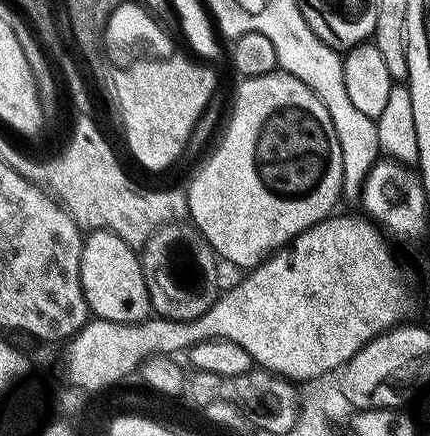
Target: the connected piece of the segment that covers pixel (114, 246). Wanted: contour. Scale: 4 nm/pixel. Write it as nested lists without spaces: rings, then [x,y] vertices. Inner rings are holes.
[[[95,229],[84,238],[81,246],[81,282],[89,312],[94,318],[104,322],[131,323],[150,316],[149,292],[143,279],[138,250],[111,231]]]

